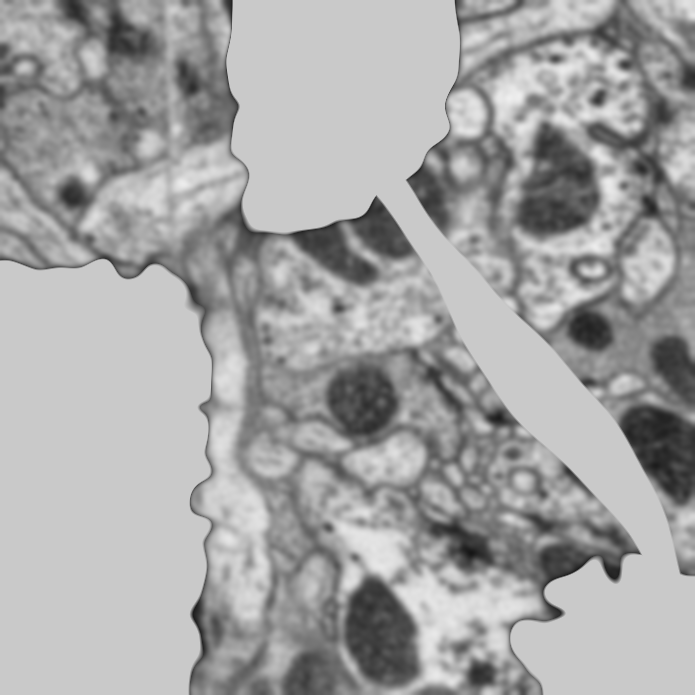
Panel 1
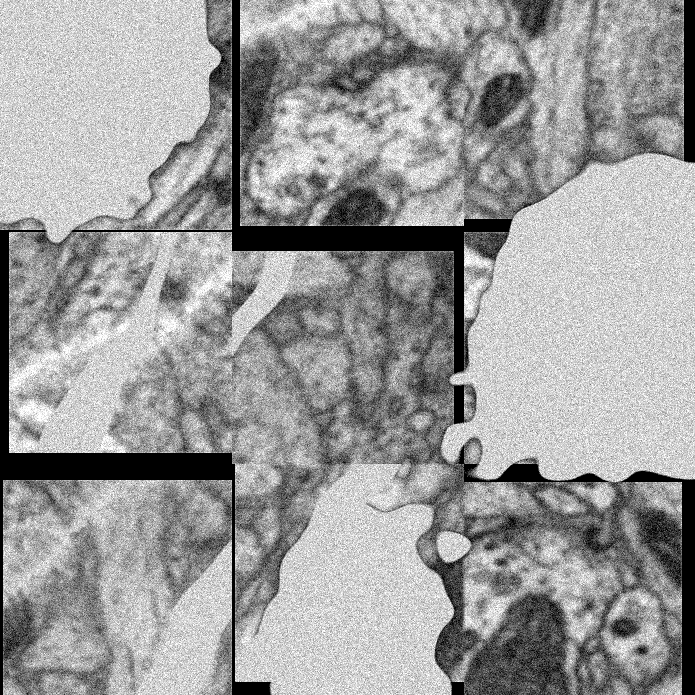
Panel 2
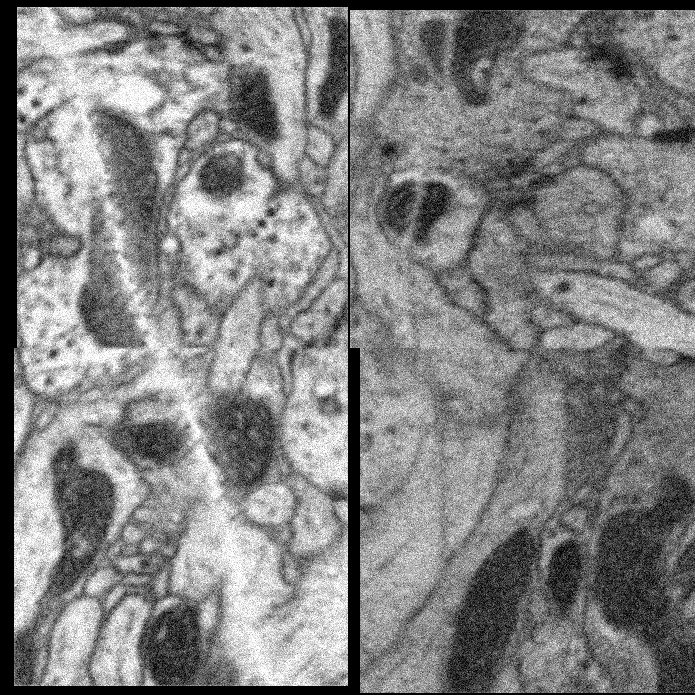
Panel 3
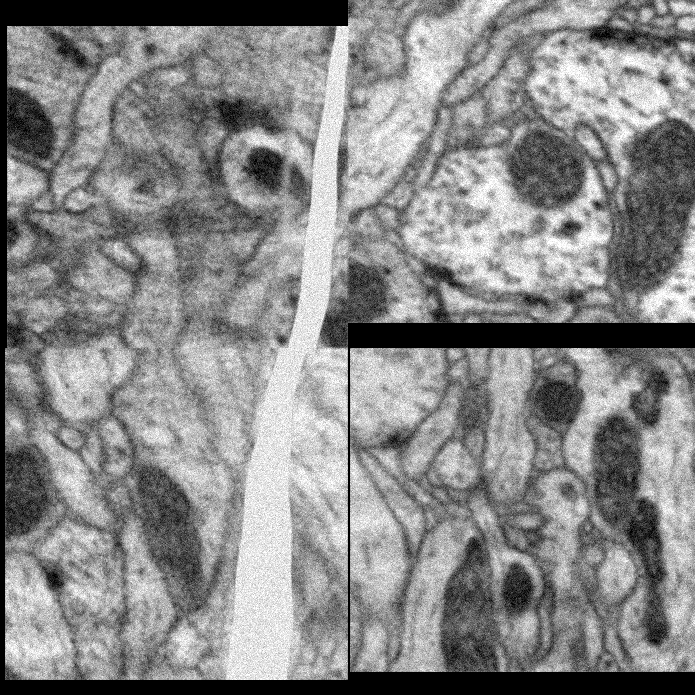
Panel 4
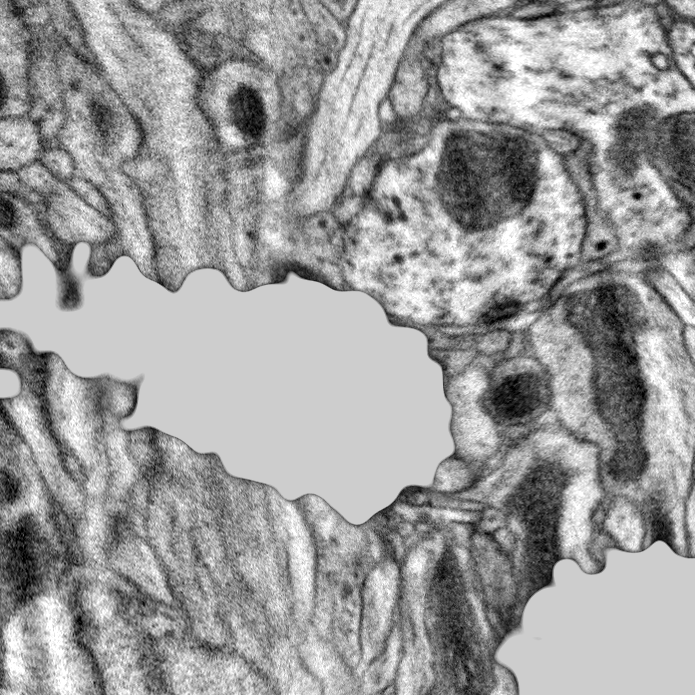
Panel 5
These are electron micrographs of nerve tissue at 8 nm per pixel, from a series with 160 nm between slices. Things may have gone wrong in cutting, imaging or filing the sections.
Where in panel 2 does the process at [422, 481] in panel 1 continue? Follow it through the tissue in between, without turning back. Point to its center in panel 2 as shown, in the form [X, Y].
[352, 43]

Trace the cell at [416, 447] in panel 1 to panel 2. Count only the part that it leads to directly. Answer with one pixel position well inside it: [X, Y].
[451, 28]

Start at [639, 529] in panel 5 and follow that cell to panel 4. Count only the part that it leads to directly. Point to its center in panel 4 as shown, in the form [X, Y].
[615, 577]

